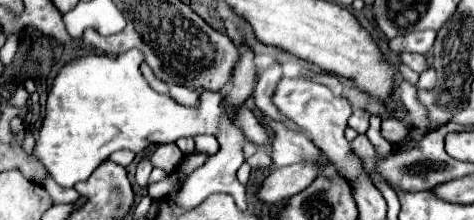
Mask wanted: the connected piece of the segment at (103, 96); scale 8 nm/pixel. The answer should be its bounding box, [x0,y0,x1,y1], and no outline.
[35,49,229,187]

